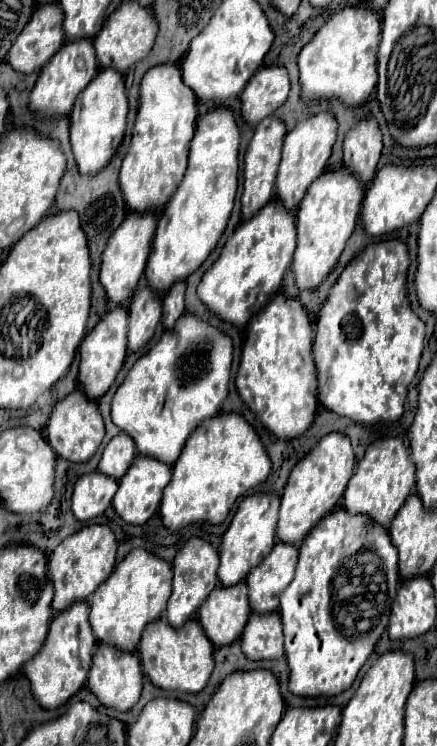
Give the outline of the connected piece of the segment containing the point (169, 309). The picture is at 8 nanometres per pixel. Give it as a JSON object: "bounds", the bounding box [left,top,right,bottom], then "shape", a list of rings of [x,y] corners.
{"bounds":[162,281,186,329],"shape":[[[178,281],[164,295],[164,299],[162,299],[162,309],[164,309],[162,323],[164,323],[166,329],[172,329],[172,325],[176,323],[176,319],[186,311],[186,307],[184,307],[184,293],[186,293],[186,283]]]}

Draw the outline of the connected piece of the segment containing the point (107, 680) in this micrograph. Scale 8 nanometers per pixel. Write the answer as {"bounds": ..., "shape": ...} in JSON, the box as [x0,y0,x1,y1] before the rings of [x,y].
{"bounds":[86,643,144,711],"shape":[[[104,643],[96,647],[96,653],[92,655],[92,667],[90,667],[86,685],[100,699],[102,705],[114,707],[118,711],[132,709],[140,699],[142,683],[144,683],[144,675],[142,675],[140,659],[134,653],[118,649],[114,645],[104,645]]]}

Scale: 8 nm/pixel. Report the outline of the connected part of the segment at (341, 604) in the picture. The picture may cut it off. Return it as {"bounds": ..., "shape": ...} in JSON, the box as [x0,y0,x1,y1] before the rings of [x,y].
{"bounds":[280,507,398,697],"shape":[[[342,507],[320,519],[312,533],[302,541],[296,575],[280,595],[280,619],[284,625],[284,647],[292,693],[304,697],[336,695],[352,685],[388,625],[398,583],[398,553],[382,525],[376,525],[370,517],[352,515]]]}

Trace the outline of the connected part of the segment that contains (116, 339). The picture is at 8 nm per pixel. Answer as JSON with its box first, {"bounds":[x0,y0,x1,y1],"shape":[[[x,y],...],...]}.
{"bounds":[78,307,128,401],"shape":[[[114,307],[98,321],[98,325],[80,343],[78,383],[82,385],[84,393],[88,393],[88,397],[92,397],[92,401],[98,401],[112,387],[112,383],[126,359],[126,327],[128,327],[128,313],[122,307]]]}

